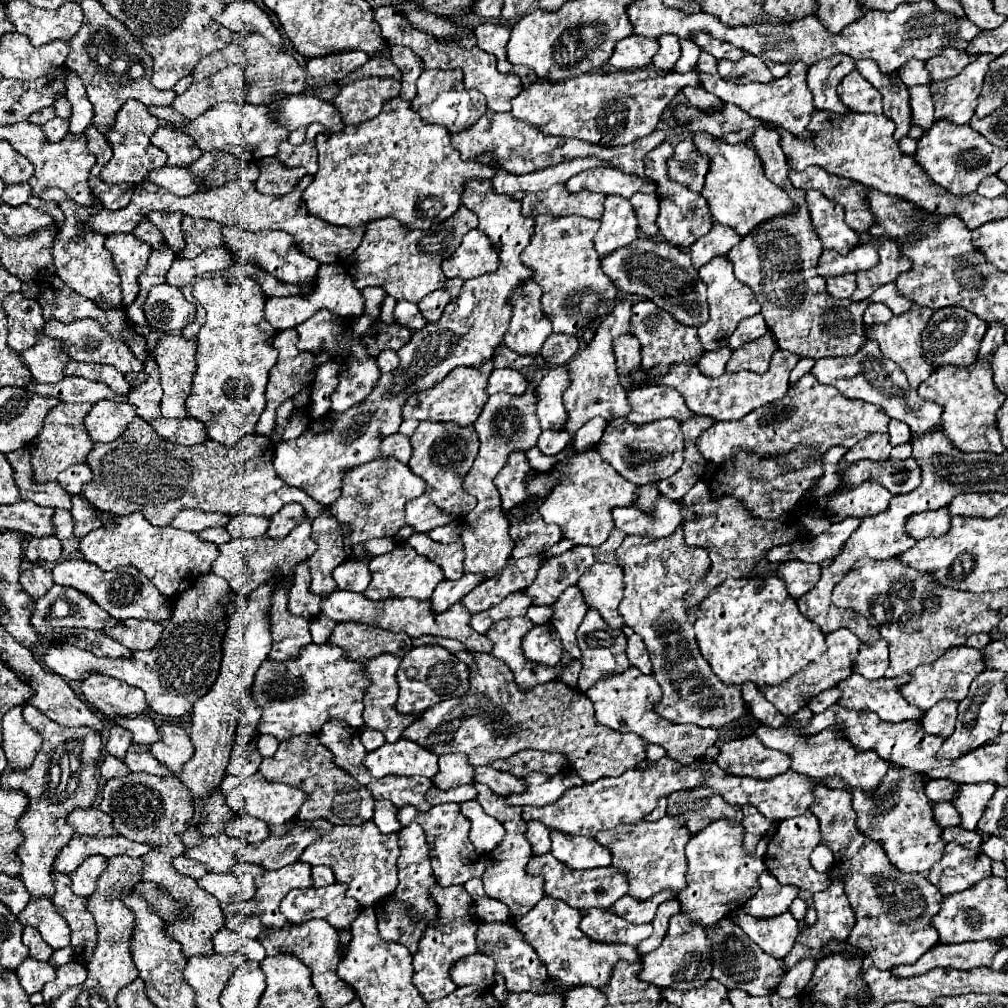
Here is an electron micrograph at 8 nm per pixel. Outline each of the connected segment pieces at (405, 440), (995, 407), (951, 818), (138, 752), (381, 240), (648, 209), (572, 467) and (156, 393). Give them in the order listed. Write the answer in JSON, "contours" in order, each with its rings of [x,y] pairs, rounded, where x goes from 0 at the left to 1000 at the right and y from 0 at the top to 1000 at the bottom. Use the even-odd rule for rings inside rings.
{"contours":[[[[390,430],[390,432],[382,434],[380,439],[378,439],[378,453],[380,453],[380,455],[392,453],[392,455],[404,459],[406,453],[408,453],[406,434],[404,434],[404,432],[398,432],[398,430]]],[[[965,360],[959,366],[951,364],[934,364],[922,376],[918,376],[912,384],[912,392],[928,398],[936,404],[936,428],[957,449],[967,447],[983,447],[995,449],[997,443],[993,439],[993,432],[989,428],[987,412],[993,406],[997,392],[985,380],[985,368],[981,360]]],[[[926,797],[926,807],[928,807],[928,814],[934,820],[951,818],[951,805],[947,805],[947,801],[943,797]]],[[[132,737],[124,749],[124,759],[130,763],[130,765],[144,765],[144,767],[150,767],[150,769],[168,769],[168,765],[148,747],[144,745],[144,739],[136,739]]],[[[459,203],[447,217],[441,217],[424,229],[406,229],[392,217],[374,217],[362,225],[360,239],[354,249],[344,255],[342,265],[354,287],[378,285],[394,299],[416,301],[422,293],[439,285],[441,273],[438,261],[455,245],[459,233],[467,227],[473,227],[473,213]]],[[[630,191],[626,195],[626,203],[634,213],[634,225],[642,235],[650,235],[652,227],[652,213],[654,213],[654,195],[652,193],[638,193]]],[[[592,447],[570,451],[564,461],[555,461],[555,467],[559,467],[559,473],[555,475],[547,491],[541,495],[541,499],[535,503],[539,517],[555,521],[559,531],[570,541],[594,543],[608,525],[606,505],[614,501],[626,503],[632,495],[632,481],[618,475],[604,459],[596,455]]],[[[146,358],[146,372],[148,376],[140,382],[140,384],[132,384],[132,388],[128,390],[128,400],[136,404],[136,412],[140,416],[144,416],[146,420],[150,416],[160,414],[160,394],[162,394],[162,386],[158,380],[158,368],[156,368],[156,360]]]]}

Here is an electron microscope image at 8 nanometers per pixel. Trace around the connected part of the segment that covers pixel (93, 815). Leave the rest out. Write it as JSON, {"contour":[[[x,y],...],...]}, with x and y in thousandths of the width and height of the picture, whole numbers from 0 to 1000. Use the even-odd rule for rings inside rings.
{"contour":[[[90,801],[90,803],[74,803],[66,814],[74,820],[76,828],[92,828],[92,830],[106,830],[114,828],[116,824],[112,822],[110,811],[104,809],[102,805]]]}

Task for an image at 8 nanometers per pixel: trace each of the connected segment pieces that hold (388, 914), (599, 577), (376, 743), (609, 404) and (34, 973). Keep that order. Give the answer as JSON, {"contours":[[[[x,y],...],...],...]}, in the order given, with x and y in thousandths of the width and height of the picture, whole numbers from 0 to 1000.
{"contours":[[[[384,890],[376,898],[372,898],[374,914],[376,914],[376,926],[384,934],[392,934],[402,938],[408,945],[414,943],[416,932],[422,926],[420,916],[408,916],[408,908],[392,896],[392,892]]],[[[590,559],[572,580],[584,602],[592,604],[604,622],[618,622],[618,612],[612,606],[614,594],[618,594],[618,564],[614,561]]],[[[360,721],[360,725],[358,725],[358,735],[360,735],[360,739],[362,739],[366,745],[372,745],[374,741],[378,741],[378,739],[382,737],[382,731],[380,731],[378,725]]],[[[614,299],[608,309],[598,316],[594,322],[588,338],[580,344],[580,348],[574,348],[570,356],[564,358],[563,368],[566,382],[559,390],[559,400],[563,406],[563,430],[570,432],[574,424],[578,424],[584,416],[588,414],[598,414],[602,418],[622,414],[626,410],[626,402],[622,400],[622,390],[614,382],[614,372],[610,364],[610,350],[608,350],[608,340],[614,332],[626,330],[626,301],[624,299]]],[[[27,949],[17,959],[15,965],[19,969],[19,975],[27,983],[27,987],[39,985],[47,973],[53,973],[55,971],[55,961],[49,955],[41,955],[41,953],[35,953],[31,949]]]]}

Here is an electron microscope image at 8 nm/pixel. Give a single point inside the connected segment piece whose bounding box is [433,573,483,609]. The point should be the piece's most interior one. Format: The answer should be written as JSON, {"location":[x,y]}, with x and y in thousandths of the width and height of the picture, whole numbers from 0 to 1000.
{"location":[444,587]}

